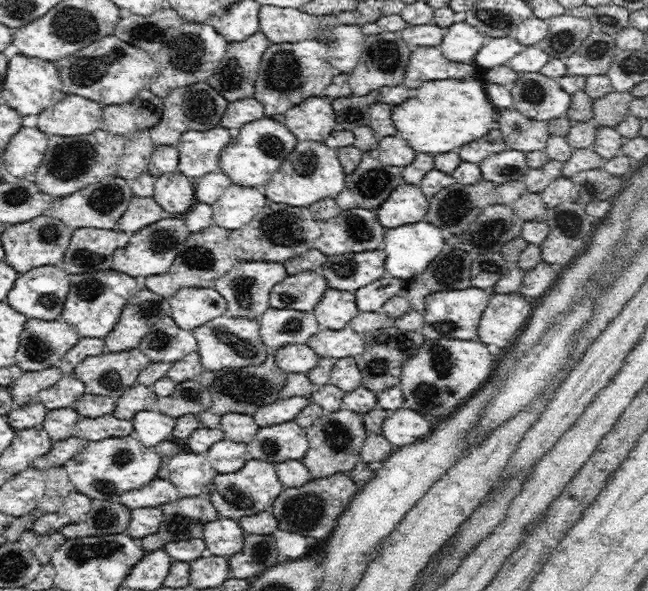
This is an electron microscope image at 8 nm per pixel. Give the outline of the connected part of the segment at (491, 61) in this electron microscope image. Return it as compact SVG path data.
M515 36L487 39L486 44L476 54L474 63L479 68L506 65L523 49L524 46L517 42Z

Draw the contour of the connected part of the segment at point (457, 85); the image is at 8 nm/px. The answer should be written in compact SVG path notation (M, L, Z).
M432 80L417 89L418 94L414 98L408 97L406 102L393 106L392 114L398 134L416 153L432 155L454 151L454 148L488 134L490 124L496 120L492 118L494 106L488 102L484 86L478 80Z

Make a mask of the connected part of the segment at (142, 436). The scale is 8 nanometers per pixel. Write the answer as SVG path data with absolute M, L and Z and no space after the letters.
M142 410L133 418L134 436L148 448L156 448L159 442L174 441L173 430L177 419L160 410Z

